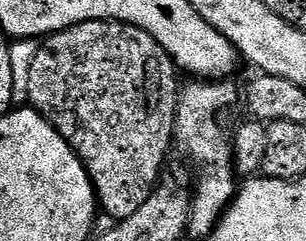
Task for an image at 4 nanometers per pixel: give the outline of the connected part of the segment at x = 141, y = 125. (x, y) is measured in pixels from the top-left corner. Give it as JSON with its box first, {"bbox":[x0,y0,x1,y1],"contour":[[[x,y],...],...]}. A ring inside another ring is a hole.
{"bbox":[28,21,180,222],"contour":[[[85,21],[67,29],[61,29],[58,33],[50,34],[39,44],[36,59],[32,59],[32,71],[28,71],[29,104],[48,123],[52,123],[52,127],[56,127],[56,131],[60,131],[62,138],[73,147],[74,154],[82,158],[82,162],[90,170],[90,177],[94,181],[94,192],[98,194],[101,212],[114,217],[110,219],[115,222],[128,219],[128,215],[140,211],[140,207],[144,207],[144,203],[152,195],[154,186],[159,184],[160,178],[163,176],[163,174],[161,175],[162,164],[166,161],[166,152],[172,149],[174,120],[178,114],[180,80],[178,81],[177,76],[179,77],[179,74],[176,72],[174,60],[167,55],[164,47],[160,47],[160,43],[156,43],[156,39],[152,39],[152,35],[148,35],[148,31],[130,25],[126,21]]]}

